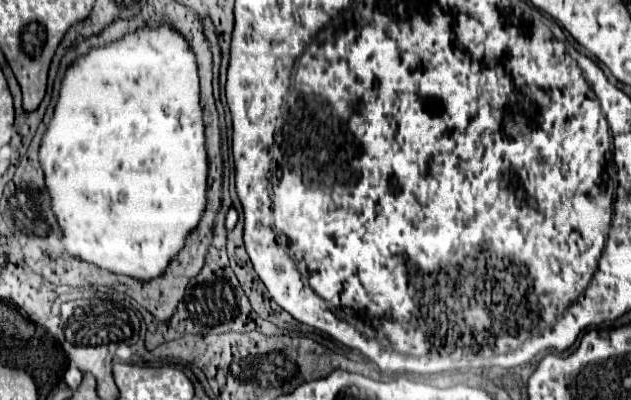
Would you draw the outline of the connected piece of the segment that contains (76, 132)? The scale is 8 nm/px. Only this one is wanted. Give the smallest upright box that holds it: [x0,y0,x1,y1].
[40,26,208,280]

